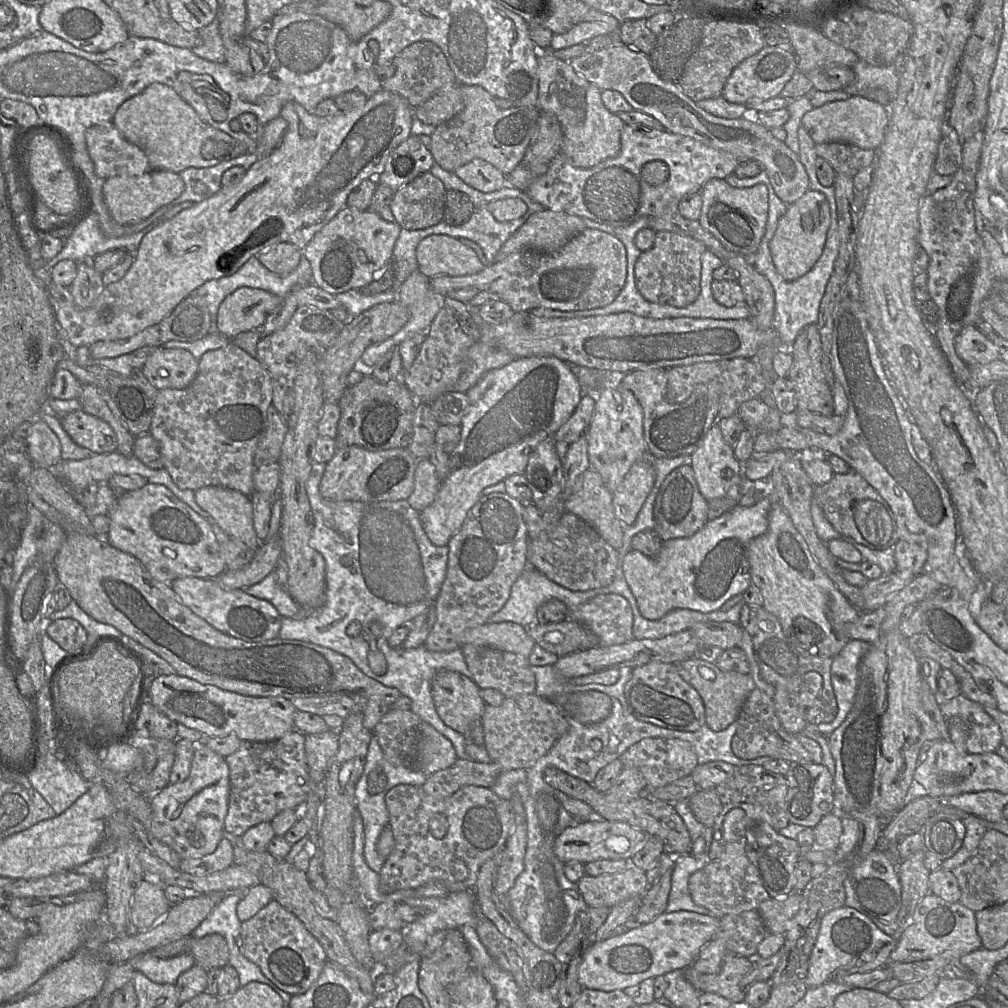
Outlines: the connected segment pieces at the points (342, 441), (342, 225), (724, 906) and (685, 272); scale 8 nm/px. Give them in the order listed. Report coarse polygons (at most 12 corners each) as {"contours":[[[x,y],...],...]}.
{"contours":[[[366,374],[337,403],[337,450],[408,448],[418,401]],[[346,206],[302,250],[332,295],[390,266],[401,227]],[[722,809],[723,851],[689,878],[722,918],[770,899],[744,851],[745,811]],[[655,232],[635,263],[638,291],[678,308],[700,293],[698,240]]]}

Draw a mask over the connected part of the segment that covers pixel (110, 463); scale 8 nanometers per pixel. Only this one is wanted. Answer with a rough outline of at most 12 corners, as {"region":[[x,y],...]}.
{"region":[[117,451],[48,468],[75,495],[113,475],[140,475],[167,487],[211,524],[195,491],[180,489],[164,468],[152,469],[134,454]]}

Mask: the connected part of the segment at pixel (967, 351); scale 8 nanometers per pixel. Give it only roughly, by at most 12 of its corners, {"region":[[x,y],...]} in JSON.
{"region":[[976,325],[955,338],[968,366],[1000,359],[997,347]]}

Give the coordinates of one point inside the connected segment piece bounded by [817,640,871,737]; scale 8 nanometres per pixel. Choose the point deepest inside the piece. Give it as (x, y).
(845, 667)

